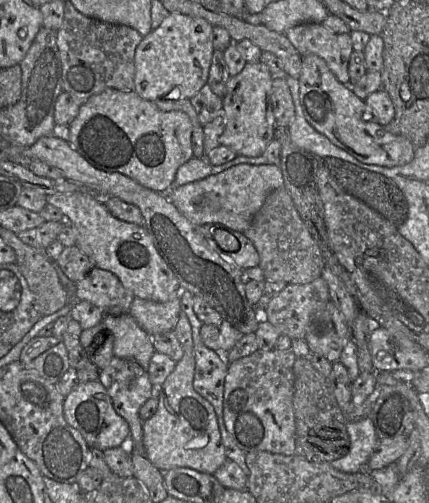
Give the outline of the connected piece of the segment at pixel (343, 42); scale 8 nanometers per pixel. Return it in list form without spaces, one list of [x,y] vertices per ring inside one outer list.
[[[307,22],[290,28],[286,32],[286,36],[301,56],[314,54],[321,57],[336,78],[342,84],[349,85],[348,65],[351,54],[354,51],[349,33],[335,33],[321,23]]]

